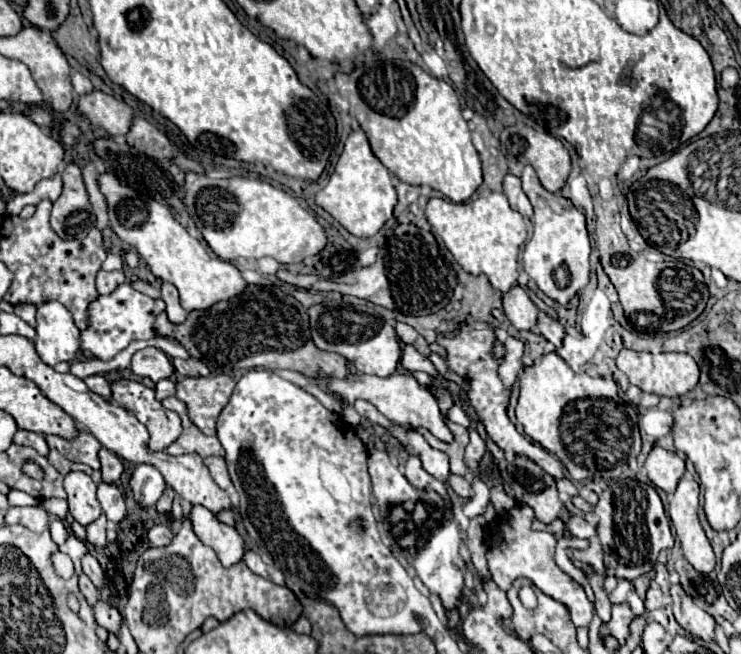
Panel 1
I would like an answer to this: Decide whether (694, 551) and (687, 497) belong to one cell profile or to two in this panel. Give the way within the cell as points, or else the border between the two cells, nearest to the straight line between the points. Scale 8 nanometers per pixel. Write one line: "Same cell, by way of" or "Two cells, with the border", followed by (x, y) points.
Same cell, by way of (692, 549)

